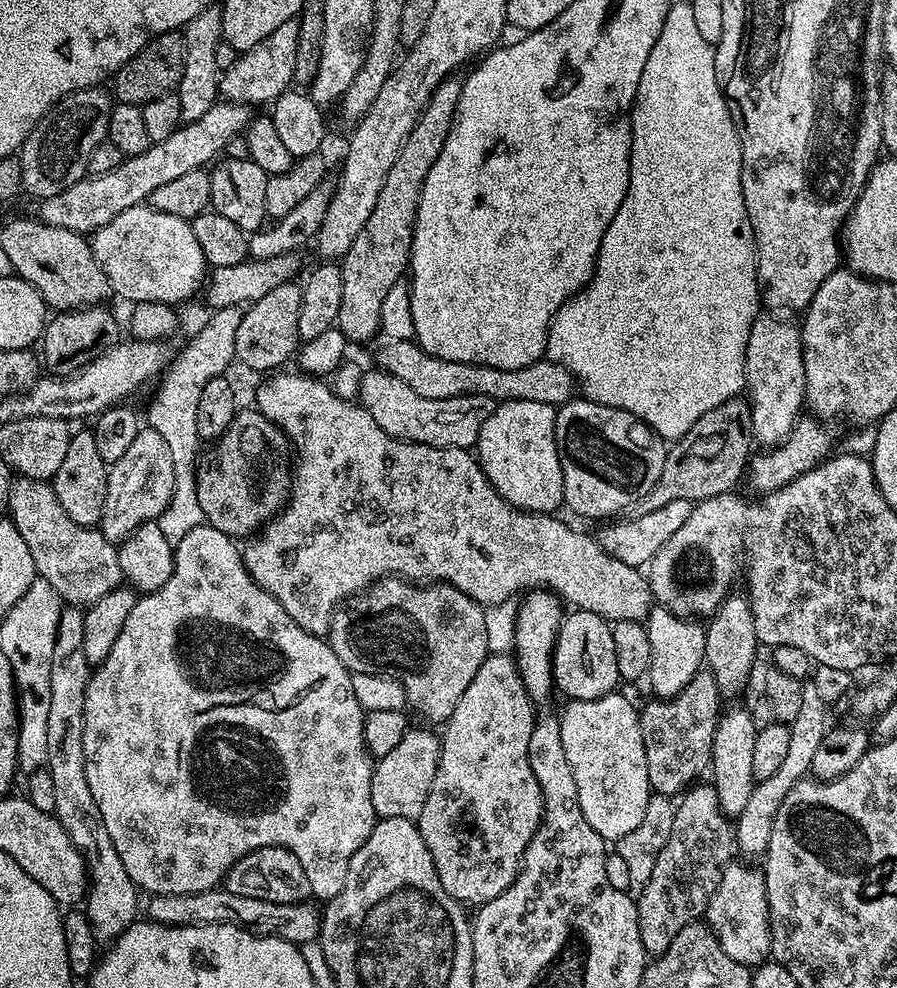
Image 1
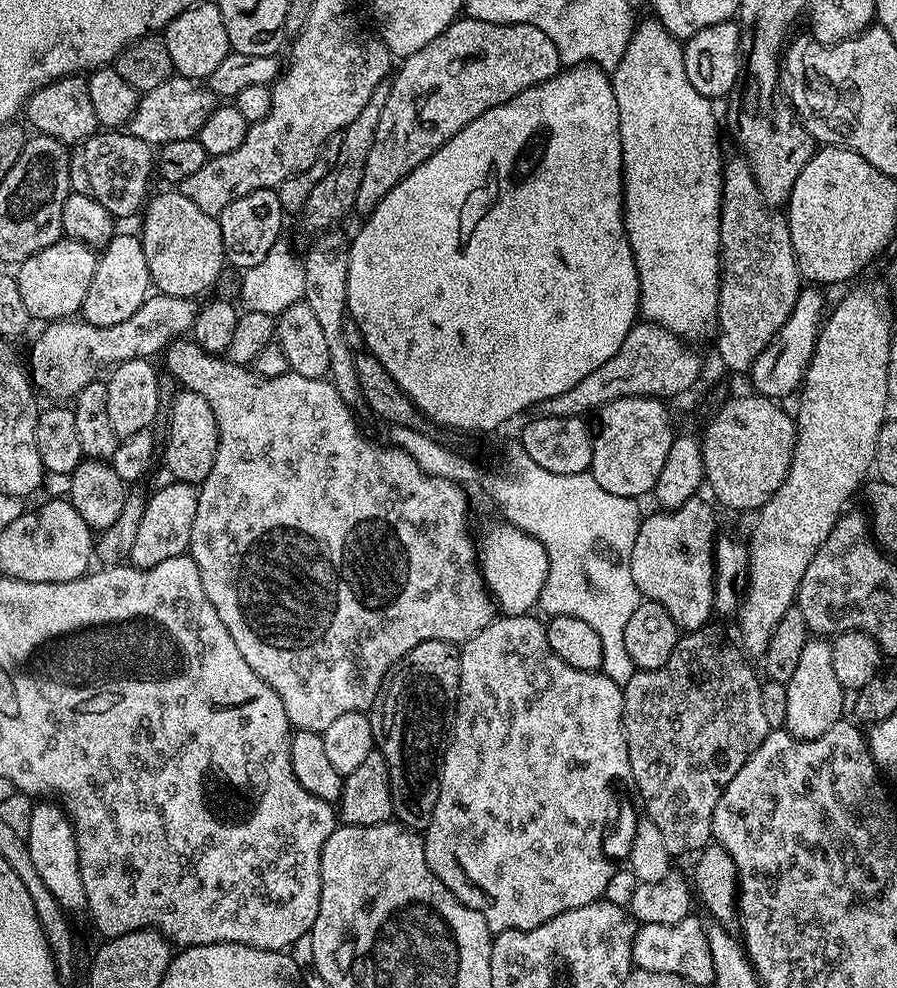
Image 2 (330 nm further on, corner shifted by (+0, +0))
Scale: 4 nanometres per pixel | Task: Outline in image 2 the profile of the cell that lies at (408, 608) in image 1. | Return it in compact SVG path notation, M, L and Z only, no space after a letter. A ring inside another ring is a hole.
M431 640L414 646L393 666L371 709L372 738L388 767L392 814L406 828L423 830L434 818L440 767L448 748L459 693L460 648L450 642Z

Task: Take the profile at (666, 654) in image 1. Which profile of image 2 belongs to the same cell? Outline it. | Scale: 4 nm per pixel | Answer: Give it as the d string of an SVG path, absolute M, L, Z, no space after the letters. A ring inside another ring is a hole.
M697 494L690 498L690 502L682 502L682 506L671 510L656 510L653 516L645 515L640 521L638 538L634 538L634 550L630 553L630 574L634 574L634 586L641 597L663 606L666 614L674 618L677 628L684 632L705 627L711 621L708 619L713 619L714 616L716 566L712 563L712 553L718 535L717 509L707 499L705 500L703 495Z

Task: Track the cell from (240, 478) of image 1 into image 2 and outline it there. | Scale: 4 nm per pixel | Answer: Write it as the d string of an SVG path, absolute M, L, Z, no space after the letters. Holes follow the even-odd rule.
M187 390L172 400L172 413L168 416L168 437L162 440L164 464L173 481L199 486L210 474L210 466L214 466L214 454L218 448L218 430L214 422L214 410L206 403L202 394L194 394Z

